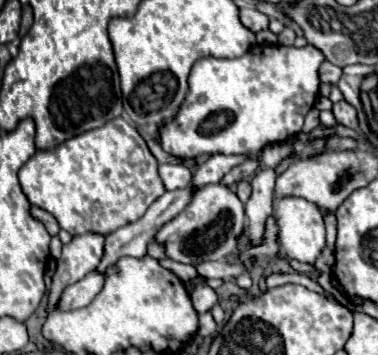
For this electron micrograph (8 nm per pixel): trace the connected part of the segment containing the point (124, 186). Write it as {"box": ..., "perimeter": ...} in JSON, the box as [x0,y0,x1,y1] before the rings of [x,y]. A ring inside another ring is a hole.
{"box":[20,118,166,236],"perimeter":[[[114,118],[108,124],[88,130],[80,136],[74,136],[72,140],[66,140],[64,144],[52,150],[38,150],[22,166],[20,186],[26,198],[30,200],[30,204],[50,212],[58,220],[62,230],[74,236],[84,232],[100,232],[102,236],[108,236],[108,232],[114,232],[124,224],[132,224],[140,220],[140,216],[144,216],[148,206],[166,192],[162,186],[162,180],[158,178],[156,168],[158,168],[158,162],[148,152],[146,142],[138,134],[138,130],[124,118]]]}

